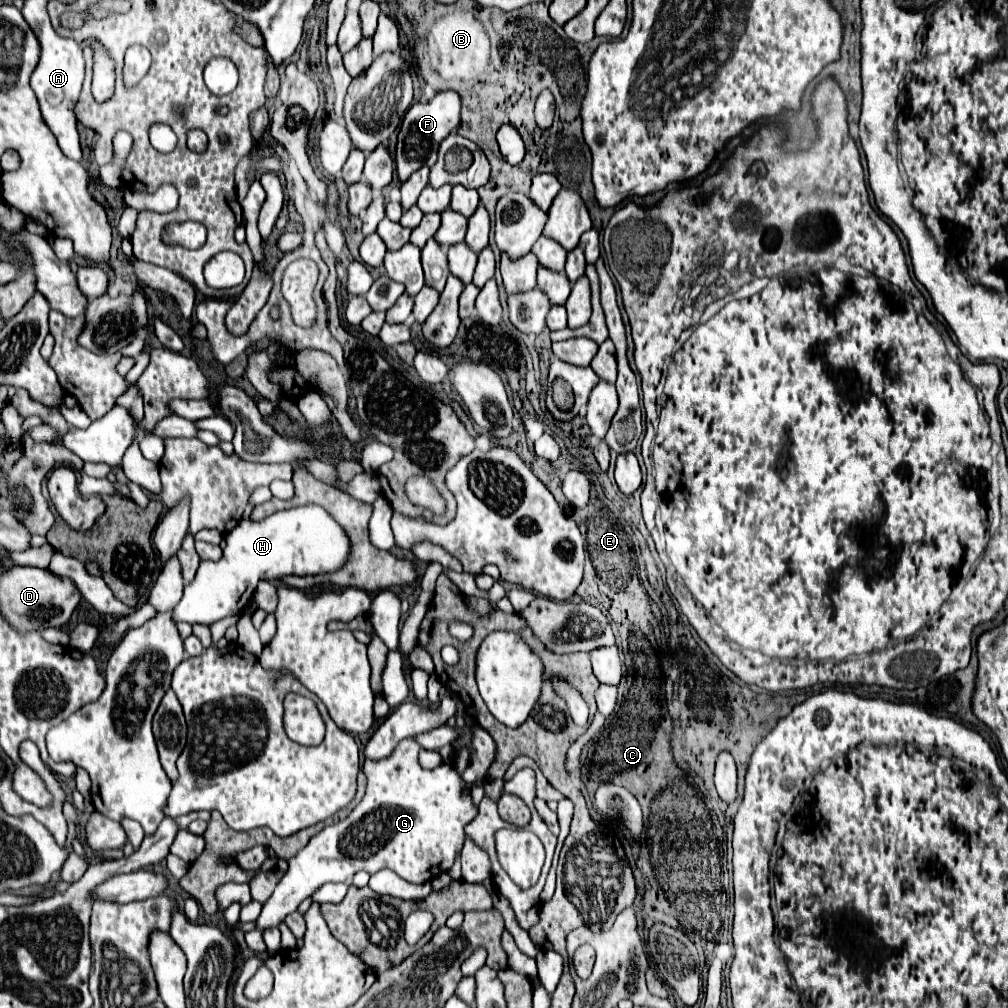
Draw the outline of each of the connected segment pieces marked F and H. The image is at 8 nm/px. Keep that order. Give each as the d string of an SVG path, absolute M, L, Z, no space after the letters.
M444 90L438 92L430 102L422 104L416 102L410 106L410 110L406 112L402 124L400 124L400 132L398 132L398 146L396 146L396 172L398 178L404 182L408 180L408 176L412 172L416 172L422 166L434 166L436 164L436 156L438 156L438 148L440 142L454 130L460 126L460 108L462 108L462 100L456 92L452 90Z
M306 504L306 506L282 510L260 522L242 520L236 526L236 530L228 534L224 556L218 562L202 562L196 572L196 578L184 586L184 596L180 604L174 608L174 620L210 626L226 616L242 614L248 604L248 598L252 598L260 580L276 582L286 576L316 576L316 574L336 572L346 566L350 552L352 552L352 546L350 546L350 538L346 530L318 504Z

